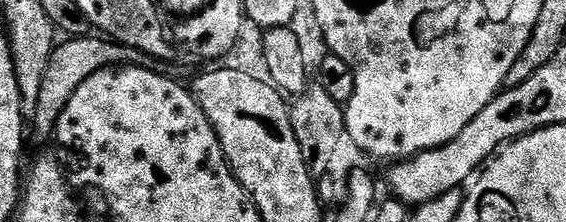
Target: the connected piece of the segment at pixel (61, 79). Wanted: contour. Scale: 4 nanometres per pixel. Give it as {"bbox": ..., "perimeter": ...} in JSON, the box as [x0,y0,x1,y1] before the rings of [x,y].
{"bbox":[31,36,155,142],"perimeter":[[[101,36],[69,38],[62,46],[61,43],[54,45],[53,55],[47,64],[47,72],[43,72],[43,84],[39,84],[39,100],[31,108],[34,136],[41,142],[47,141],[48,138],[50,141],[56,135],[59,116],[63,116],[63,108],[67,108],[71,96],[75,96],[79,84],[83,84],[83,80],[87,80],[95,72],[116,67],[118,64],[152,70],[155,60],[150,54],[133,50],[130,46],[119,46],[116,42]]]}

